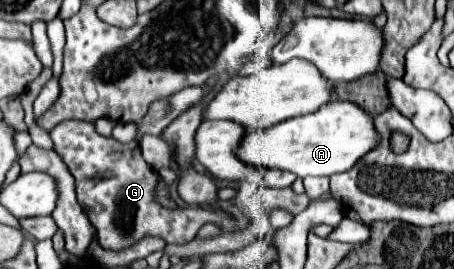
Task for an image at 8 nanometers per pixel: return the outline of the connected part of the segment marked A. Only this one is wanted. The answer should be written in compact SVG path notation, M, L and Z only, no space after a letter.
M330 101L312 115L292 117L268 129L258 129L244 137L238 157L246 163L264 169L282 169L298 177L334 175L352 169L364 153L370 153L380 143L380 133L374 127L374 117L348 101Z

